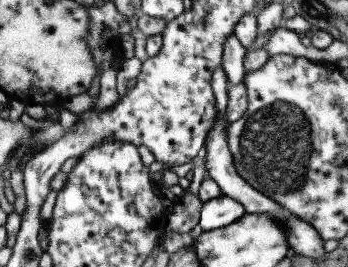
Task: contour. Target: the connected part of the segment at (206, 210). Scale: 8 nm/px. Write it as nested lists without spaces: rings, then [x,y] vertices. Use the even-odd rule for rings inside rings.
[[[222,195],[203,205],[198,226],[203,232],[219,229],[235,223],[243,214],[245,207],[241,203]]]

